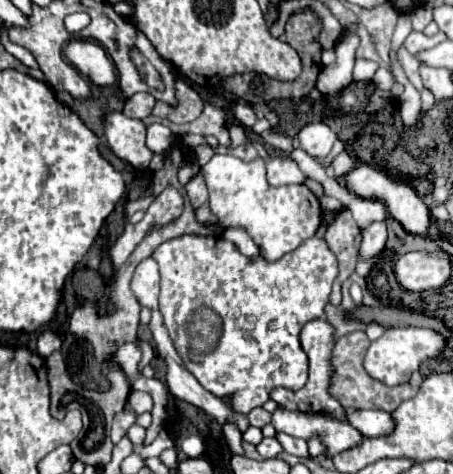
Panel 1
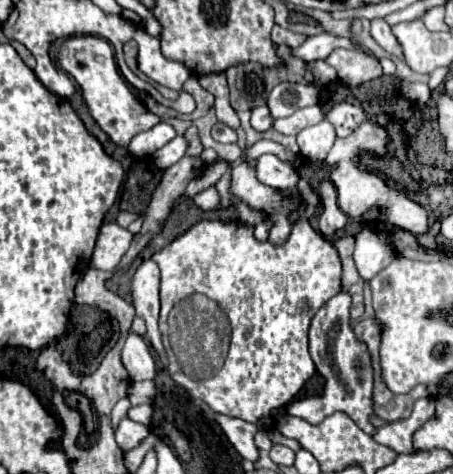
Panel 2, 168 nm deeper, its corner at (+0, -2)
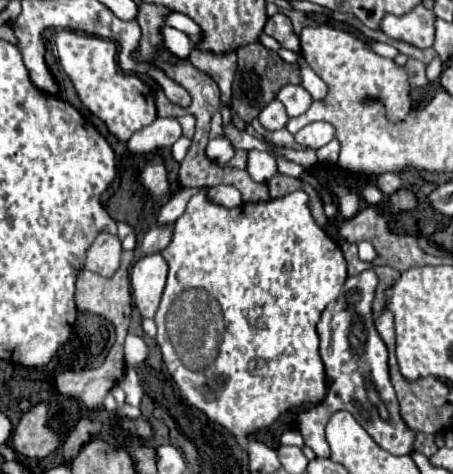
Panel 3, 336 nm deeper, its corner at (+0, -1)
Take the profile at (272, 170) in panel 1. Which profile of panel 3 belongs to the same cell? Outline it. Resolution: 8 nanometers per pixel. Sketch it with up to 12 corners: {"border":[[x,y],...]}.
{"border":[[248,151],[246,171],[254,181],[268,183],[278,173],[266,151]]}

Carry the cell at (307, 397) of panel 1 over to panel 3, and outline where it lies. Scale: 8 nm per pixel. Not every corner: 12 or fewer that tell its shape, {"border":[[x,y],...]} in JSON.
{"border":[[378,275],[348,277],[318,323],[328,395],[298,415],[324,455],[324,427],[352,413],[382,449],[410,455],[388,349],[374,327]]}

